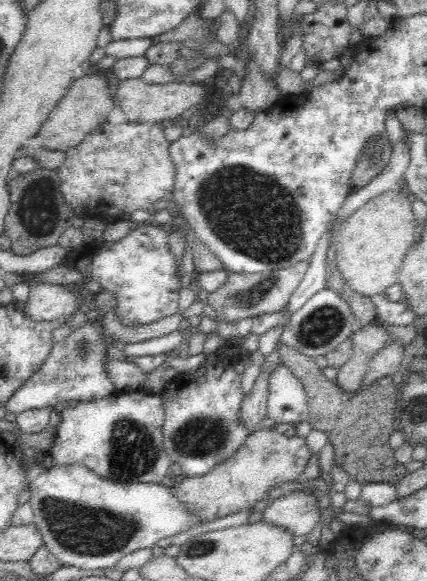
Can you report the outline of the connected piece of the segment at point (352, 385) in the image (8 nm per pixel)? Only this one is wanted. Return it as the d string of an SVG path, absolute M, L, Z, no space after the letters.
M375 319L352 334L352 354L348 362L338 368L337 378L334 380L342 392L351 395L360 390L370 361L394 339L393 335L386 333L383 323Z

